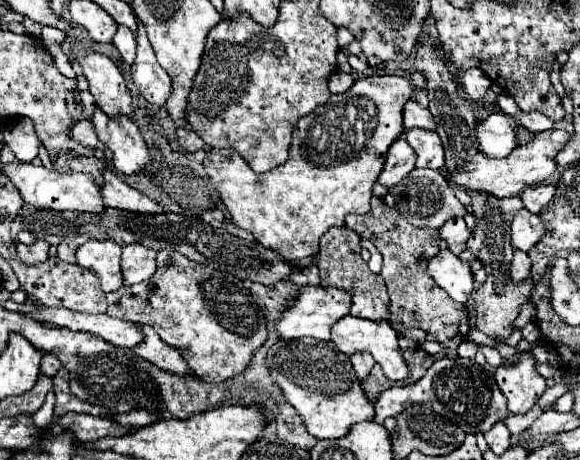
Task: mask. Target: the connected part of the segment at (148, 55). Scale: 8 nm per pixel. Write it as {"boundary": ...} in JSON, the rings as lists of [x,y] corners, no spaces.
{"boundary":[[[137,19],[137,57],[131,65],[131,77],[139,93],[155,105],[165,105],[169,91],[171,91],[171,77],[167,71],[159,65],[155,51],[147,39],[143,23]]]}

